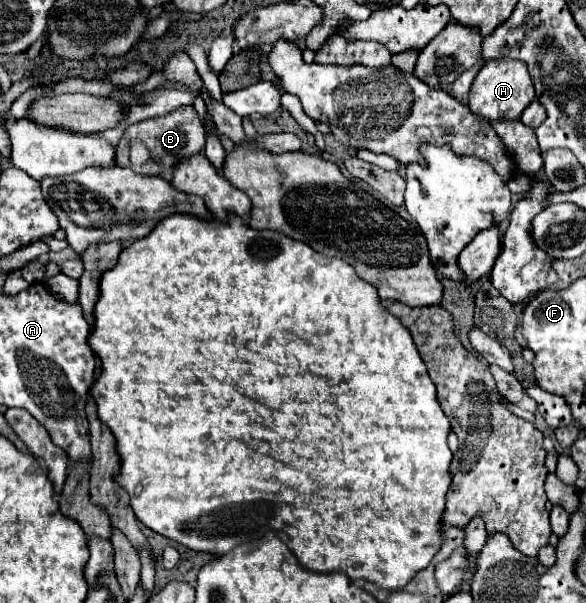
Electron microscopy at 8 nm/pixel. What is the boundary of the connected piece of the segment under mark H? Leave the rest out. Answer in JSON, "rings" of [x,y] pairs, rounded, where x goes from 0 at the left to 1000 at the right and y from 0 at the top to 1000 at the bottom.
{"rings":[[[834,100],[817,116],[804,153],[800,179],[807,189],[817,189],[828,199],[882,199],[889,186],[910,169],[913,146],[899,119],[899,106],[889,100]]]}

